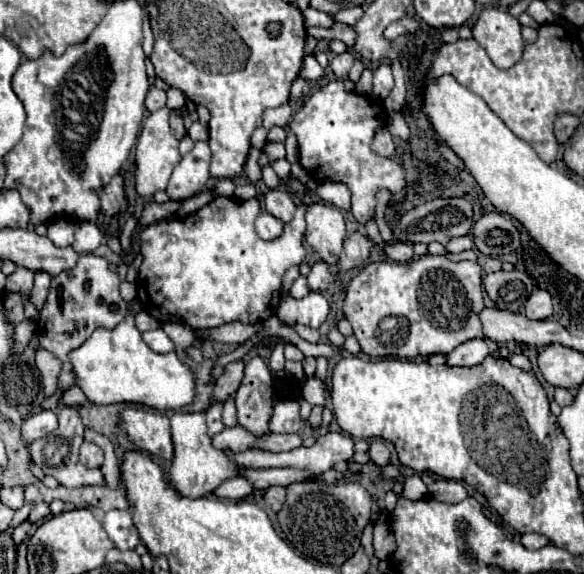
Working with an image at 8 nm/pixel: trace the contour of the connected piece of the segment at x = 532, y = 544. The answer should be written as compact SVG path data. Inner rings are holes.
M528 533L528 535L522 535L522 545L528 547L528 549L540 549L540 547L546 547L550 541L540 535L540 533Z

